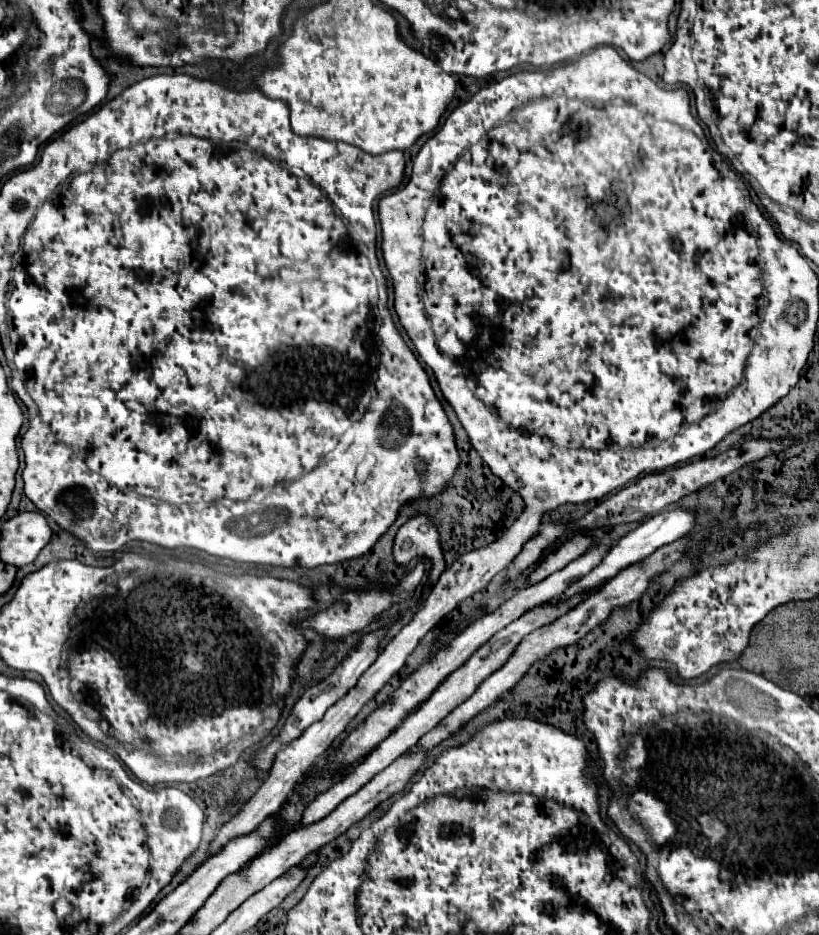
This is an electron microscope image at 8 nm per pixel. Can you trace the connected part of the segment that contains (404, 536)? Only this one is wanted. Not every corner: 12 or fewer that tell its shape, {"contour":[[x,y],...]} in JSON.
{"contour":[[423,515],[399,529],[397,563],[429,557],[429,585],[445,569],[437,527]]}

